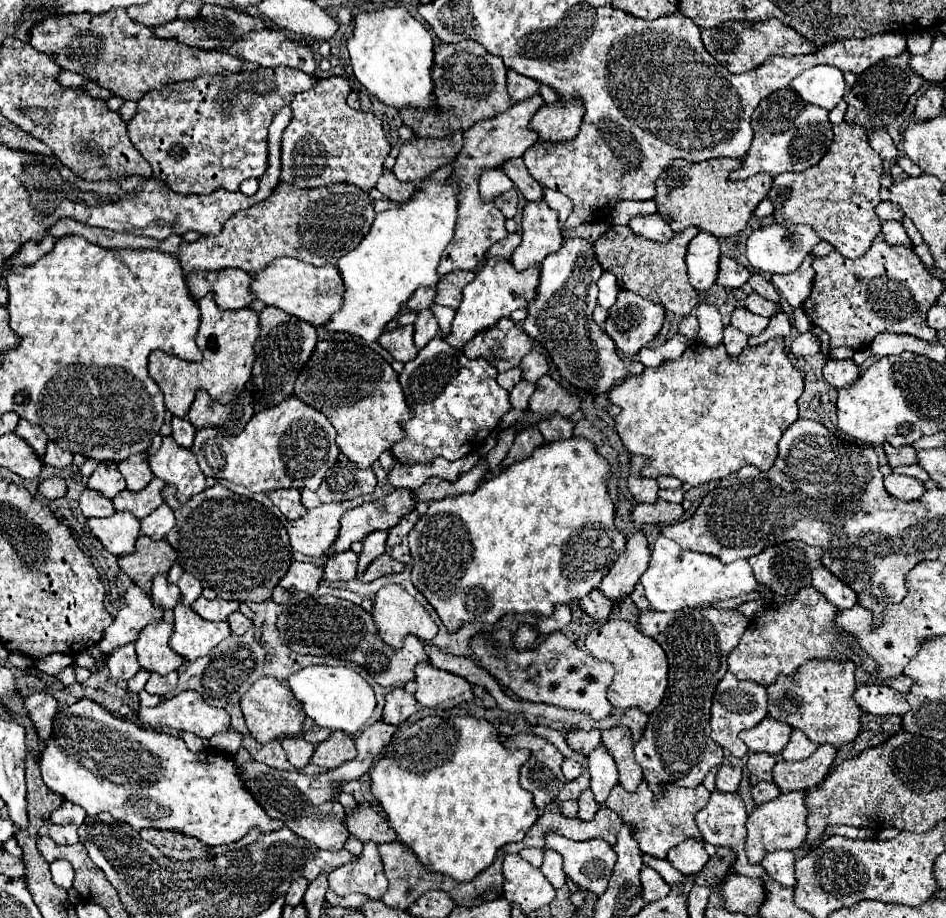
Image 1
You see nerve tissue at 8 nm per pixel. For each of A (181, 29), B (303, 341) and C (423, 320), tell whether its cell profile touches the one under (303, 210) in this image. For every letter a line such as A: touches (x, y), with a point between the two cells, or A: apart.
A: apart
B: apart
C: apart

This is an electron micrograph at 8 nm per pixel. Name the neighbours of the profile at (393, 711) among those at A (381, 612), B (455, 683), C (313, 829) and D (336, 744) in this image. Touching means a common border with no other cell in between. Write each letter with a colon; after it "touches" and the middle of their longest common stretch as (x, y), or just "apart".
A: apart
B: touches (416, 700)
C: touches (391, 723)
D: apart

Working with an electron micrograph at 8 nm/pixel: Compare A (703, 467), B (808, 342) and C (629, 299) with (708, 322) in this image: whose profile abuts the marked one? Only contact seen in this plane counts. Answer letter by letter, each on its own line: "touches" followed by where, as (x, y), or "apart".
A: touches (708, 344)
B: apart
C: apart

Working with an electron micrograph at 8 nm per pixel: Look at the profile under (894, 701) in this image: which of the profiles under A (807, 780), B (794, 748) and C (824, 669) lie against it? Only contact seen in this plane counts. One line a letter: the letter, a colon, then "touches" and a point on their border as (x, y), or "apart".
A: apart
B: apart
C: touches (855, 701)

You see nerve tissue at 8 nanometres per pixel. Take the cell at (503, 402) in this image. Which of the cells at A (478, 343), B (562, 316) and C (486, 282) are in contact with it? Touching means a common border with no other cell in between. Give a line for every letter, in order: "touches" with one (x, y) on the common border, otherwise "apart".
A: touches (481, 358)
B: apart
C: touches (451, 344)

